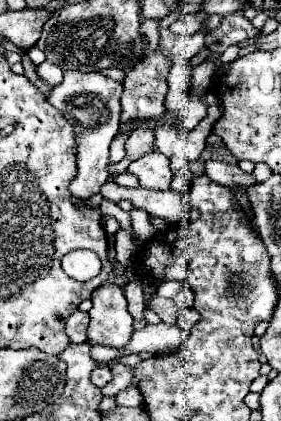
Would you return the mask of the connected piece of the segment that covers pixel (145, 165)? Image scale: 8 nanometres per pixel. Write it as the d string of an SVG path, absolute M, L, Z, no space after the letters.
M158 150L142 156L140 160L132 162L128 172L134 172L140 180L142 188L154 188L154 190L168 190L172 182L170 172L170 160L160 154Z

